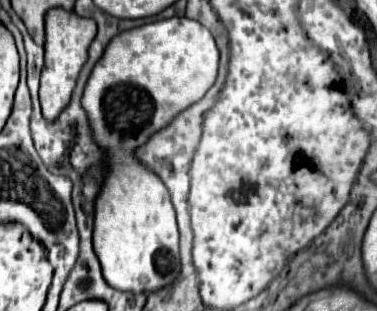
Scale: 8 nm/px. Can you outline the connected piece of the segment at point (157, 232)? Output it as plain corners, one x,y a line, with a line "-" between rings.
172,16
114,36
110,46
106,46
104,58
96,62
84,88
84,108
90,114
90,124
94,126
94,140
100,146
106,146
110,156
106,186
96,202
94,250
102,264
104,280
120,292
156,292
170,286
180,276
180,234
170,194
156,174
150,174
150,170
138,166
138,162
130,158
130,150
146,142
154,130
164,128
174,114
180,114
208,92
218,74
218,58
220,54
208,28
186,16

